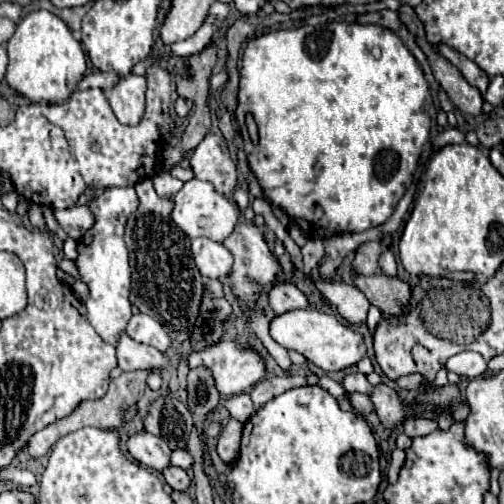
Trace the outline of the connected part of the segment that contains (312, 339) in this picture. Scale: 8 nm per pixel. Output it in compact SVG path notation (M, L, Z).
M305 309L305 311L291 311L285 315L277 315L271 321L271 337L283 345L285 349L293 349L325 373L331 371L343 371L351 365L357 365L365 355L365 339L361 333L357 333L353 327L347 327L347 323L341 319L341 315L333 313L323 313L315 309Z

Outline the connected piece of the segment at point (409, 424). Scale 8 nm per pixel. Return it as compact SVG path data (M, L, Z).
M407 419L405 421L405 435L413 437L425 437L431 435L437 429L435 421L423 421L423 419Z

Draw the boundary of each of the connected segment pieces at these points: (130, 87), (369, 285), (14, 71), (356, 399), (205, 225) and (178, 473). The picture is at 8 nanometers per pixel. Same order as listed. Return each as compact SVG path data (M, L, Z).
M129 73L127 77L119 79L119 83L111 89L103 89L113 113L125 125L139 123L145 105L145 87L147 81L141 75Z
M375 273L369 277L355 275L355 287L359 287L385 317L399 315L409 305L411 287L399 277L389 277L385 273Z
M39 9L27 13L7 41L7 53L9 65L5 81L31 101L63 103L75 91L77 81L85 75L85 53L81 43L73 39L67 23L51 11Z
M347 393L353 409L359 413L359 415L369 415L369 413L375 413L375 405L371 403L369 395L361 395L361 393Z
M191 179L183 185L183 189L173 197L175 209L171 213L171 219L189 235L189 237L209 237L213 241L225 241L239 219L239 209L237 205L227 199L223 193L219 193L211 183Z
M167 467L163 471L163 475L165 475L165 481L171 485L171 489L175 489L175 491L187 491L189 485L191 485L191 477L187 475L185 469Z

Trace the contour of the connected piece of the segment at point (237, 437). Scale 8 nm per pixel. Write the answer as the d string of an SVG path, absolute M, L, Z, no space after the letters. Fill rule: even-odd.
M229 419L227 427L223 427L221 435L217 437L217 455L221 461L231 463L237 453L239 453L239 441L241 441L241 429L243 423L239 423L237 419Z

